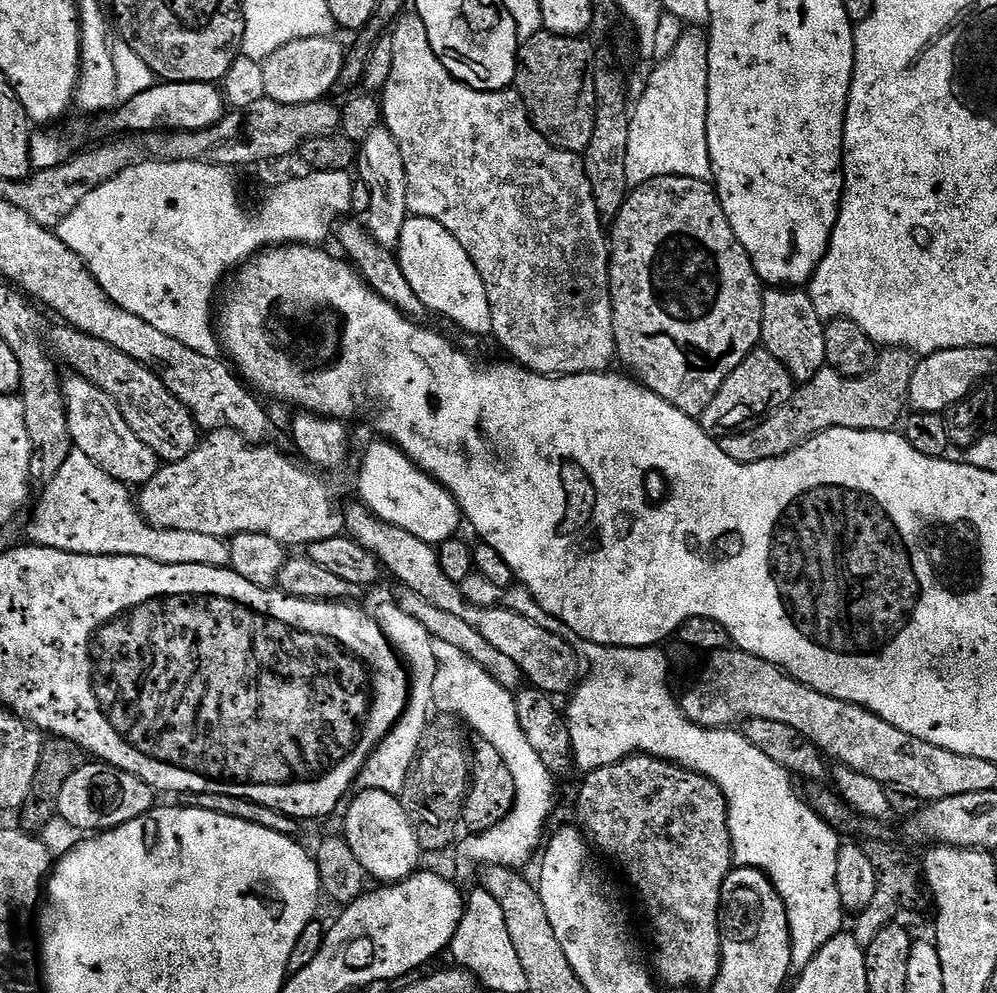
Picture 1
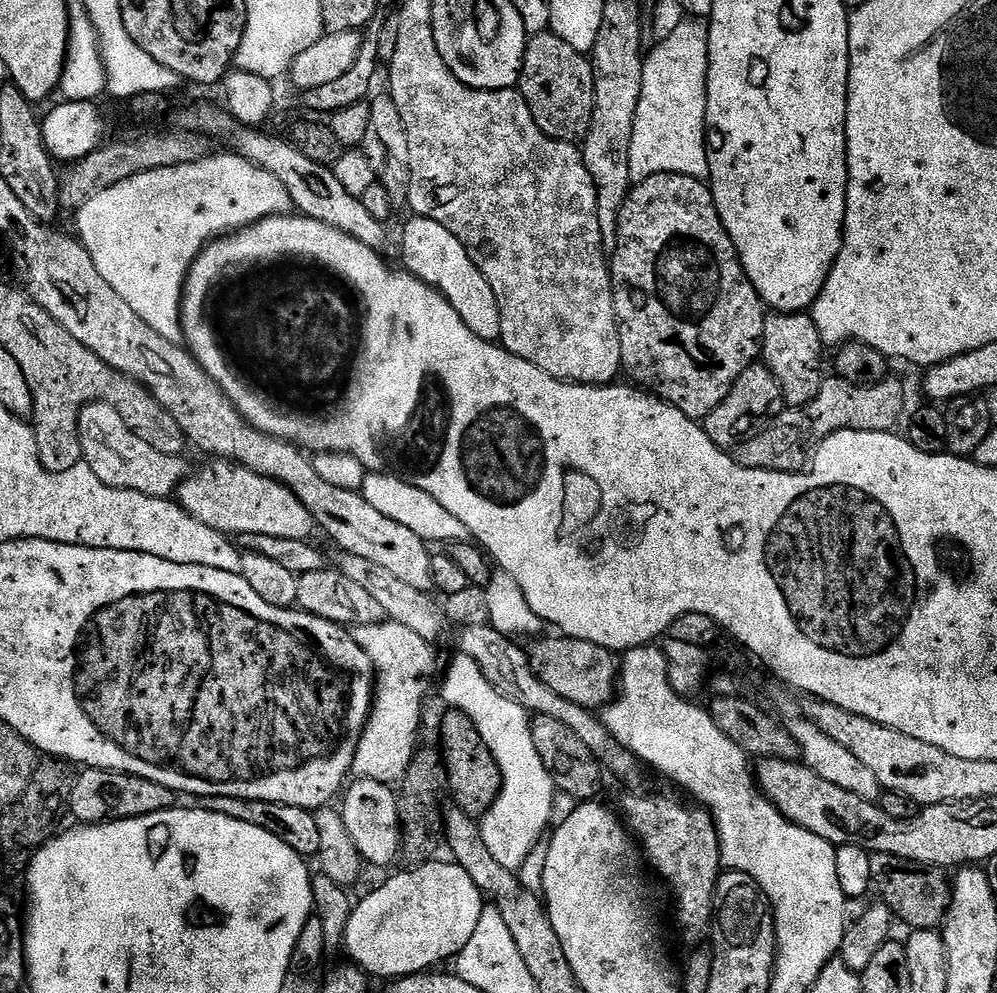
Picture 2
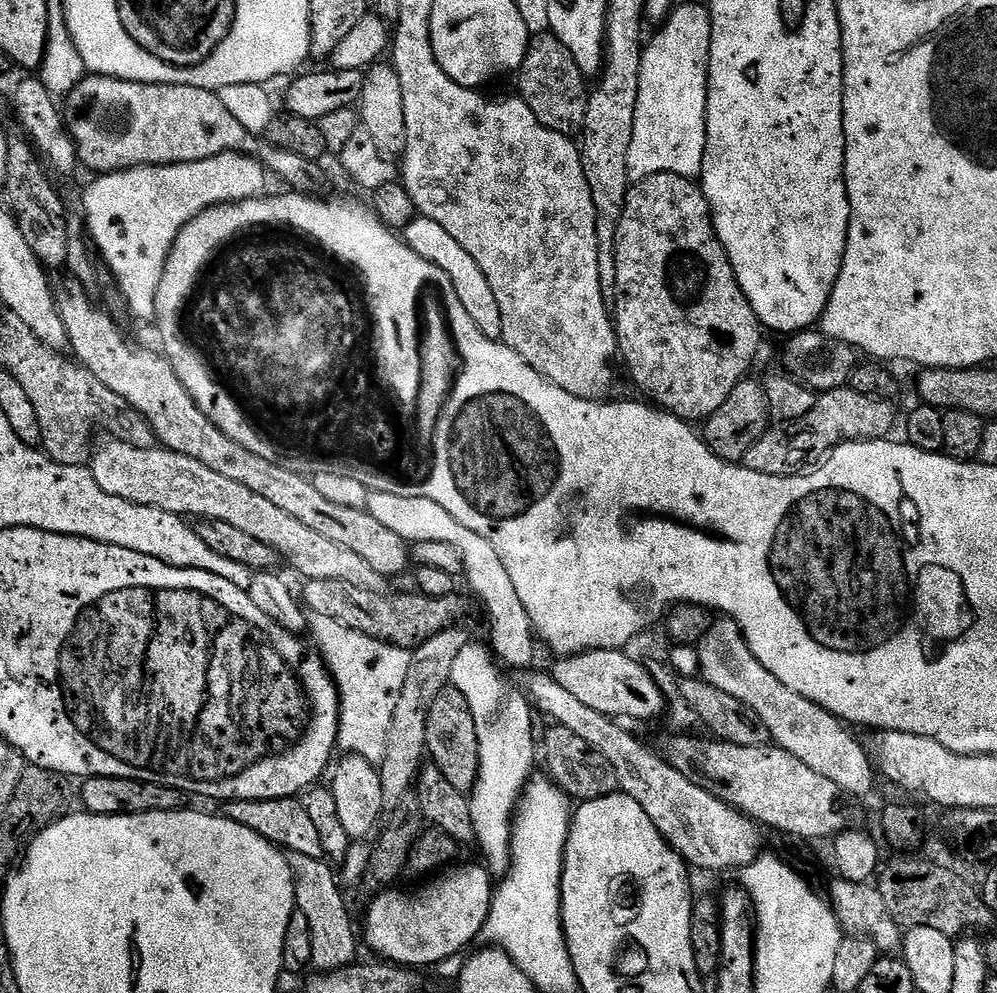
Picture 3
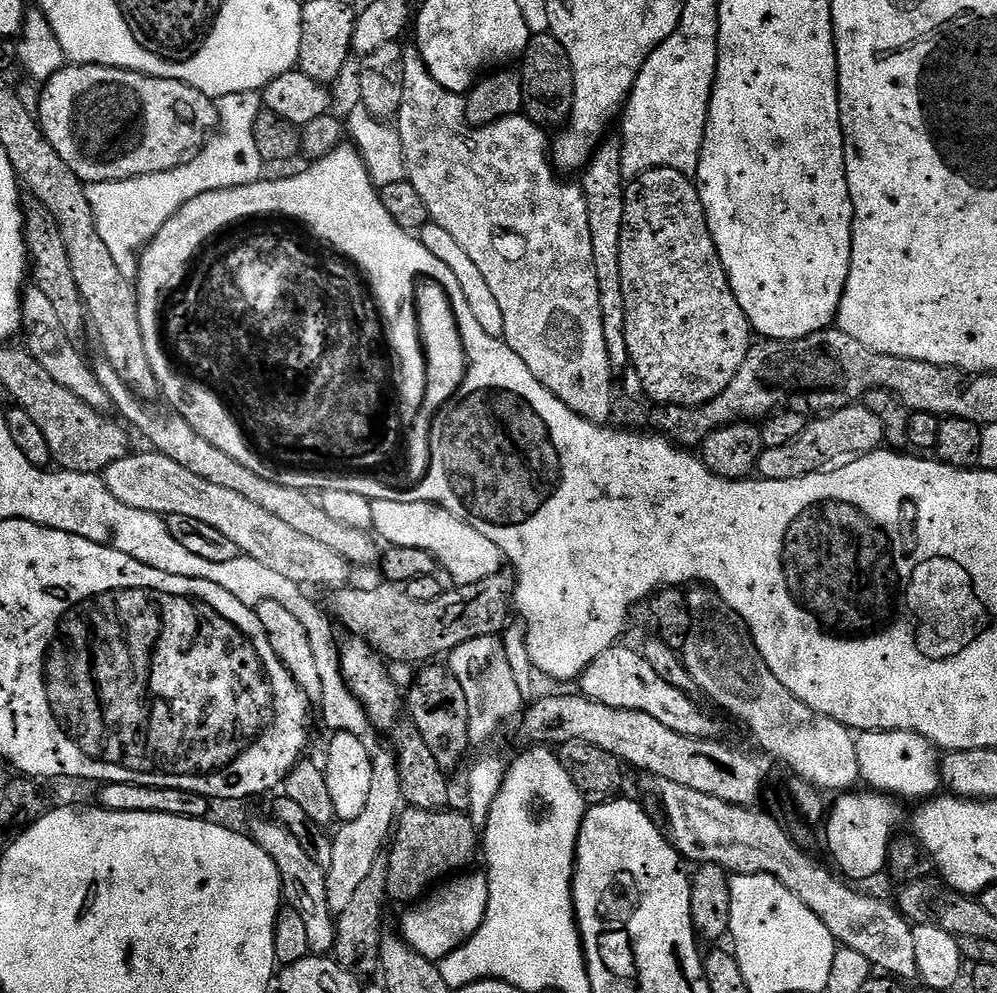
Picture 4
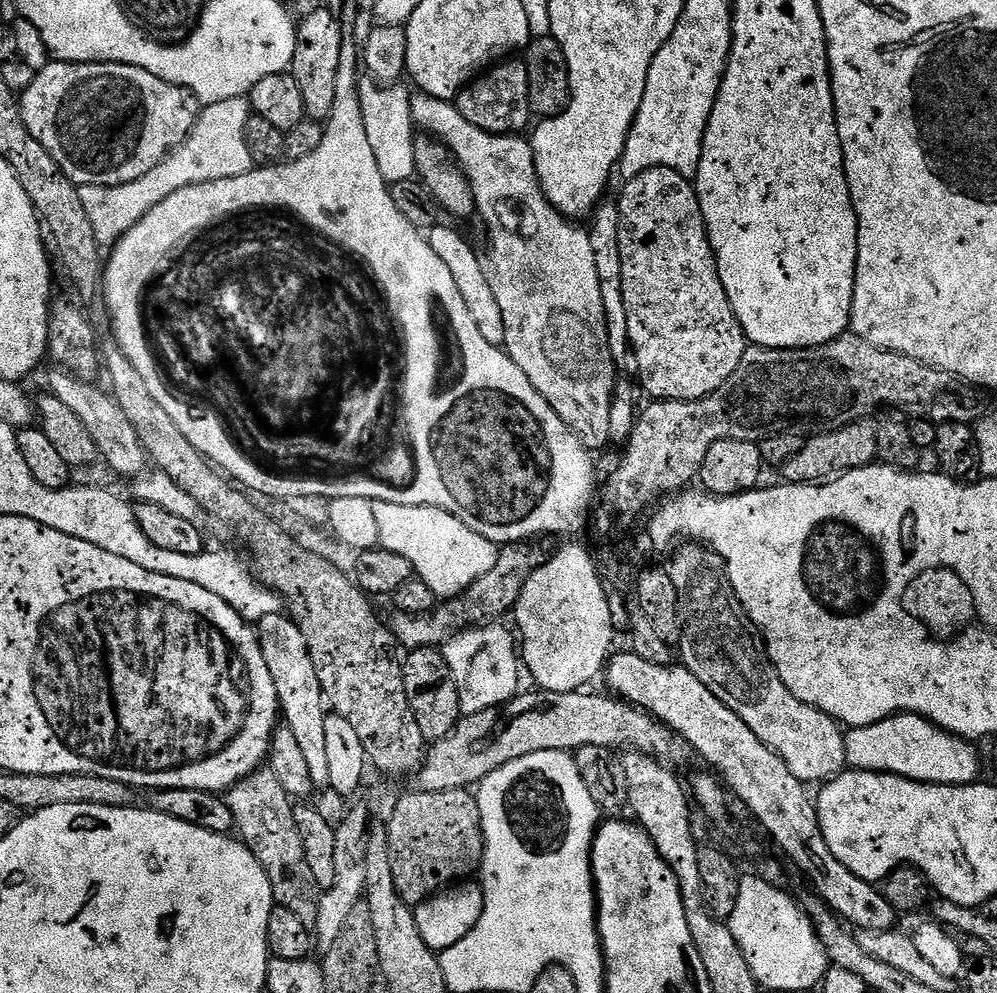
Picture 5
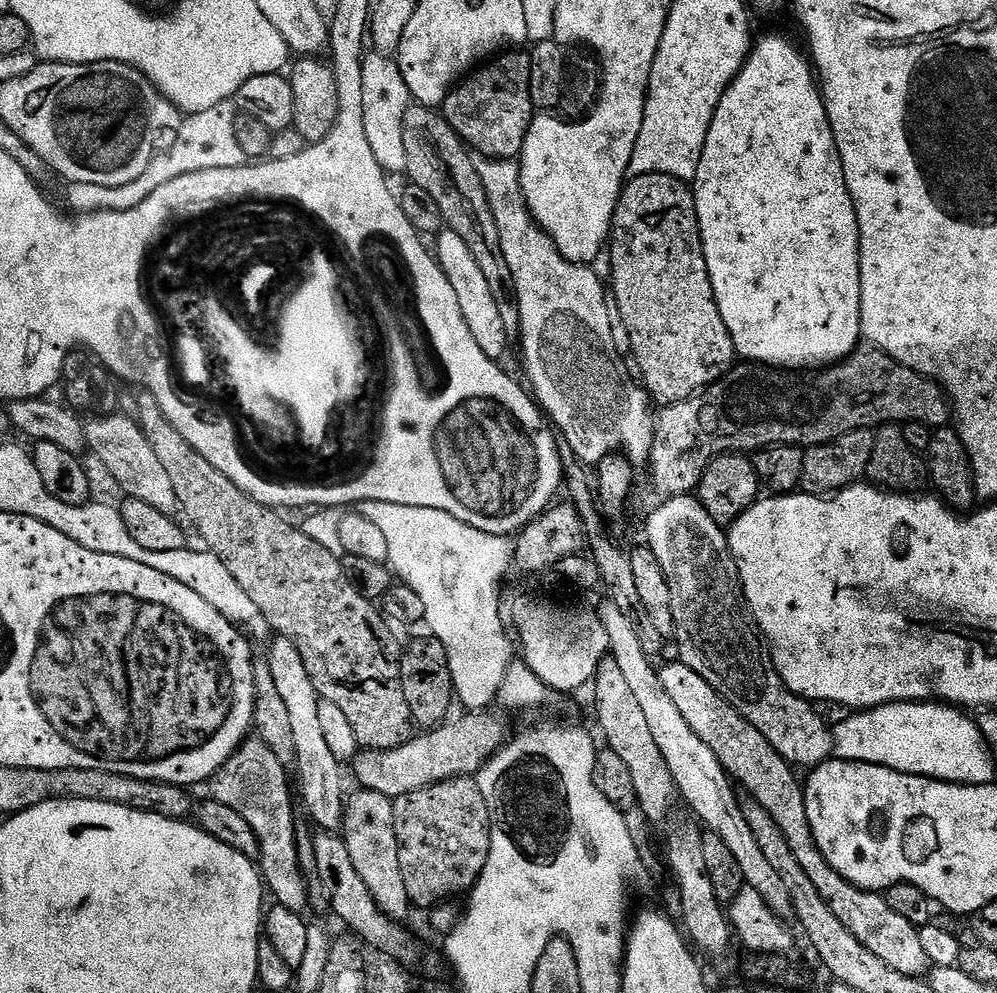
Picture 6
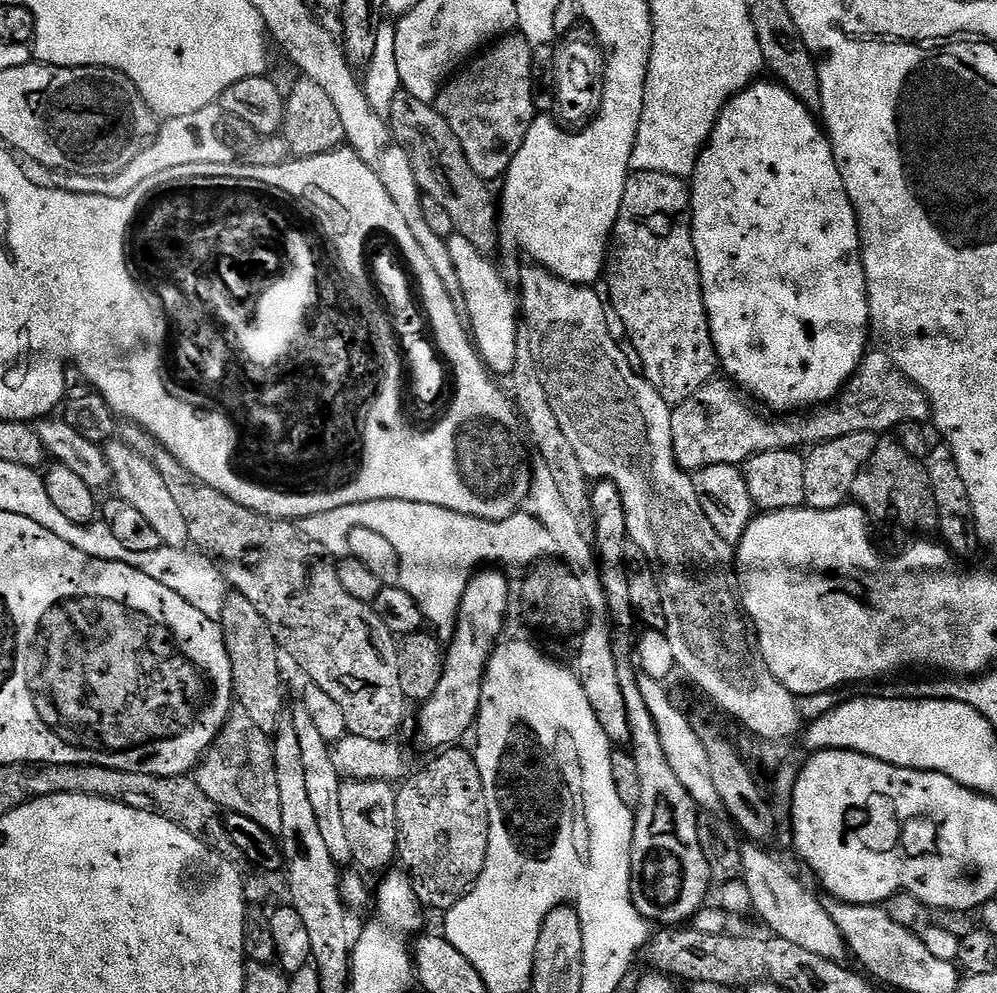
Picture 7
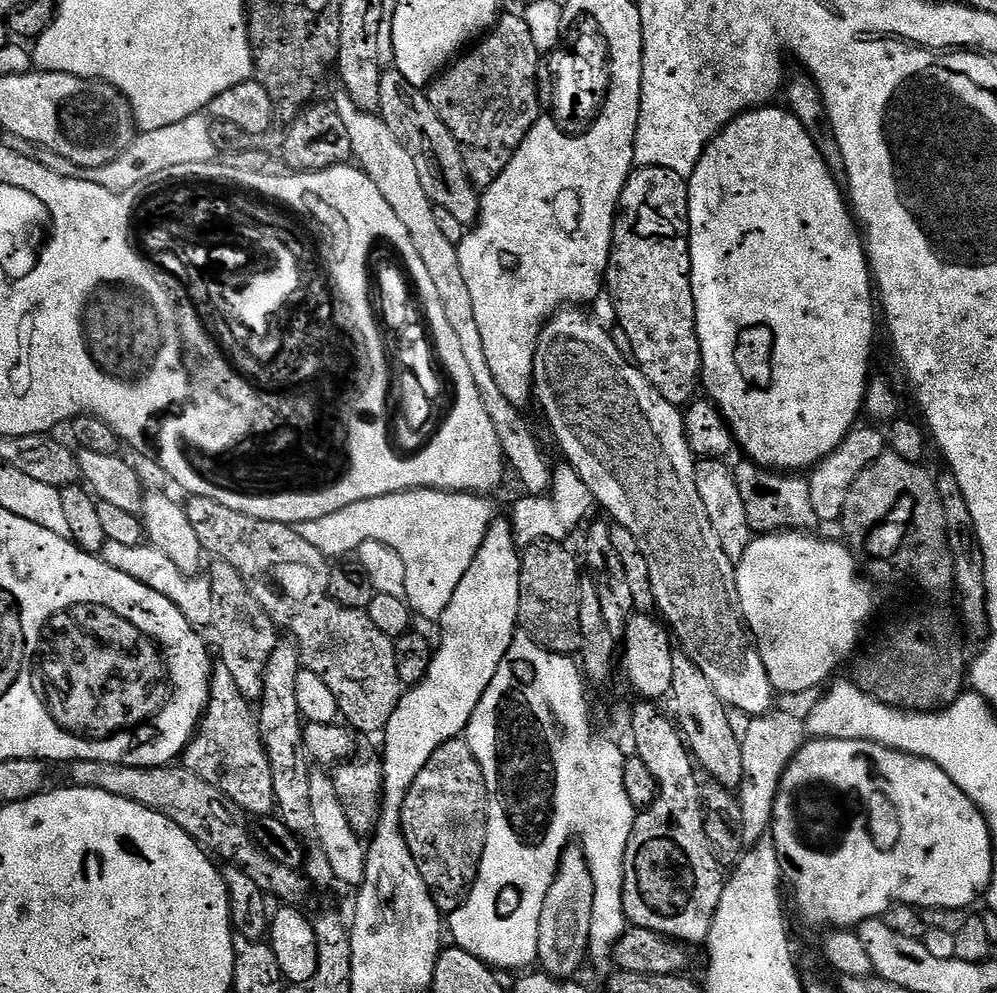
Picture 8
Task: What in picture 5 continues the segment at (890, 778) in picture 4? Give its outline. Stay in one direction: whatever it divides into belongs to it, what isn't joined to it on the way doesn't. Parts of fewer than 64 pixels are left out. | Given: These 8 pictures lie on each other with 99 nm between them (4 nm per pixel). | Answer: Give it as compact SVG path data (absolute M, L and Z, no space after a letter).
M907 714L888 716L877 724L851 729L845 735L844 741L848 764L861 772L893 772L895 776L920 780L924 784L975 784L981 779L980 756L976 753L977 745L952 735L945 728L939 728L921 716Z

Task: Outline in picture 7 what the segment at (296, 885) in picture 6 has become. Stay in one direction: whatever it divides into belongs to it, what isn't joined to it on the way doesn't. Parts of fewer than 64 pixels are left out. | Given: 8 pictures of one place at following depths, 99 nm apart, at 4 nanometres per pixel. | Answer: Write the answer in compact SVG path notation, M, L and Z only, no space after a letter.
M239 706L233 707L228 721L209 746L208 753L196 765L194 779L198 786L202 786L206 798L210 798L210 802L217 804L225 813L242 814L274 834L282 830L282 805L278 802L278 778L274 774L272 742L269 733L264 732L262 726L258 726L250 714L246 714L246 710Z

